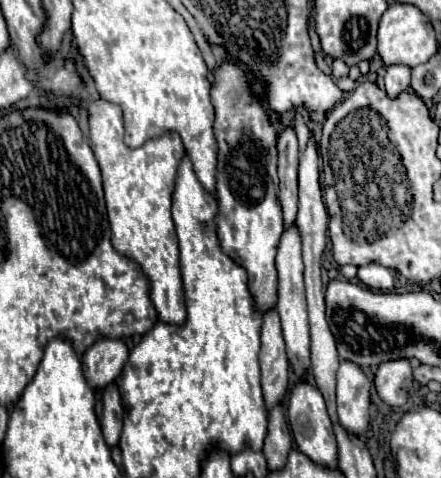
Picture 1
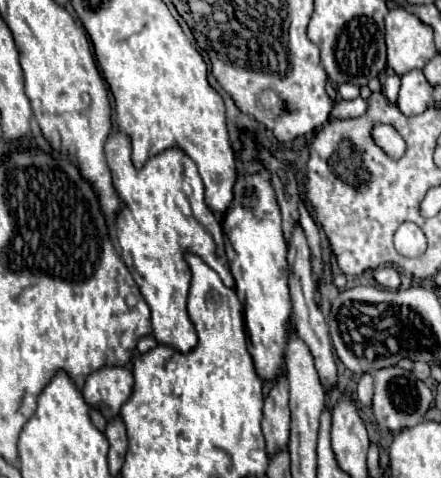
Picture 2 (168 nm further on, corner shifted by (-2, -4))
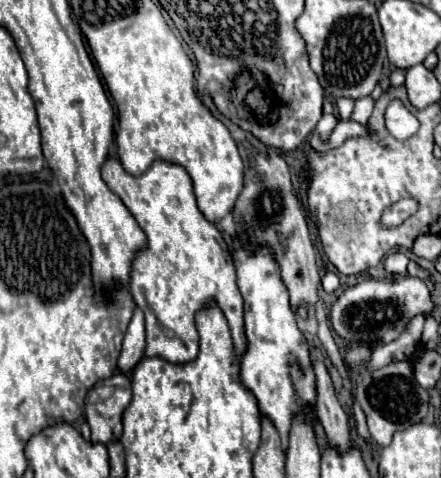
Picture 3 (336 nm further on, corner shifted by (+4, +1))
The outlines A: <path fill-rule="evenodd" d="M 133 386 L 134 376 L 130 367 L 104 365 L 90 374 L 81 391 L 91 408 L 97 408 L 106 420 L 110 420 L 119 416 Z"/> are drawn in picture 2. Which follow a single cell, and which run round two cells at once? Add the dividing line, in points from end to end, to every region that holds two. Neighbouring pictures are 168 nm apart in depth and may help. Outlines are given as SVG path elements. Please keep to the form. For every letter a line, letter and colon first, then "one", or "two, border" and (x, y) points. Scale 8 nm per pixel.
A: one

